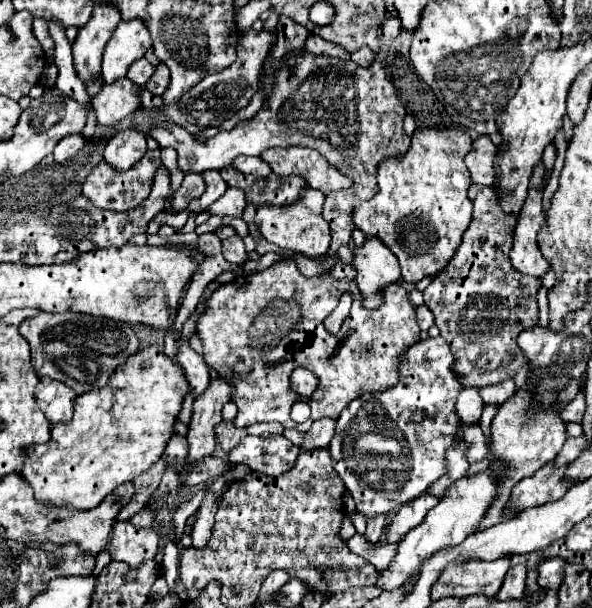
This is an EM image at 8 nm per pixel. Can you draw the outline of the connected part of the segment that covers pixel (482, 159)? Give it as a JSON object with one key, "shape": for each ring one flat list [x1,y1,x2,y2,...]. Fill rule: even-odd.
{"shape":[[488,135,478,137,472,143,472,151,466,155,466,167,472,173,472,183,478,185,494,185,494,161,496,161,496,145]]}

